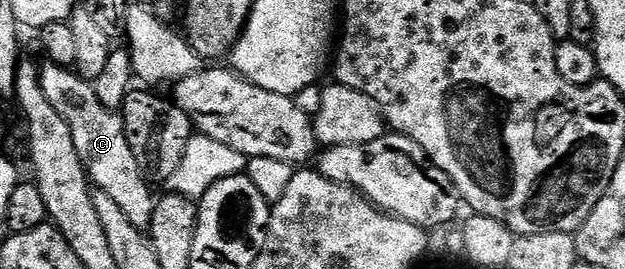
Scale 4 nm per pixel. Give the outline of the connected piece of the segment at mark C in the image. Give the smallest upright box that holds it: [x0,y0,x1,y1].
[40,62,156,230]

